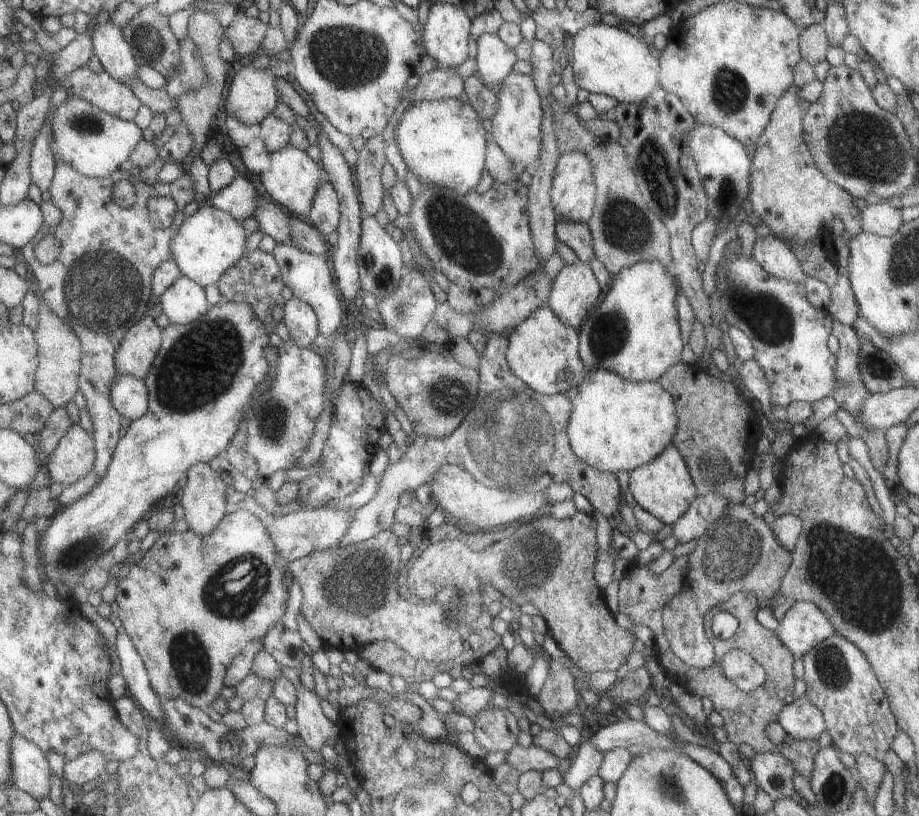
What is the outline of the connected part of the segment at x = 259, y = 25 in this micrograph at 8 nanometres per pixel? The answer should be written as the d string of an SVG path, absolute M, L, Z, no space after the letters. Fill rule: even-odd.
M240 7L230 25L225 29L225 36L232 44L234 52L240 56L247 56L262 45L269 27L269 24L265 24L259 17L249 18Z

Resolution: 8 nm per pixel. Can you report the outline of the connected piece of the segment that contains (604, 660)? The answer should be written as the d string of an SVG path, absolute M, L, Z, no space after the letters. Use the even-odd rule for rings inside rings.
M577 511L573 516L561 520L542 513L515 526L517 530L509 538L495 541L480 551L474 551L463 539L450 536L417 553L415 564L411 567L407 579L410 593L428 603L434 602L435 594L442 588L447 586L455 588L463 592L461 598L461 605L465 605L463 616L475 619L483 611L478 588L482 584L490 584L513 604L532 605L545 621L550 637L578 669L583 672L616 671L626 662L627 654L637 642L630 632L615 624L613 614L605 605L602 589L593 580L592 568L597 556L595 520L590 515Z

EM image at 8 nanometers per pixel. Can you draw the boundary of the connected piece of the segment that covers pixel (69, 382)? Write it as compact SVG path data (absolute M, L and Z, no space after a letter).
M45 300L39 314L39 324L35 328L36 340L39 350L40 363L36 372L35 391L41 392L55 408L65 407L75 398L80 390L81 360L84 357L84 347L75 330L61 318L57 312L53 312Z

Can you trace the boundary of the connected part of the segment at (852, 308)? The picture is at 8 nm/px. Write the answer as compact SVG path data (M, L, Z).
M842 271L831 287L830 299L824 310L831 321L847 326L851 326L859 315L848 278L842 275Z

